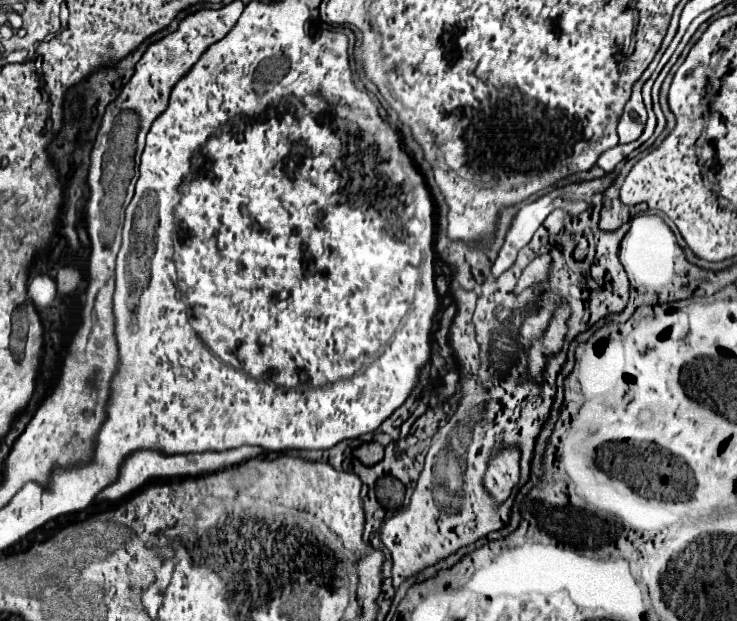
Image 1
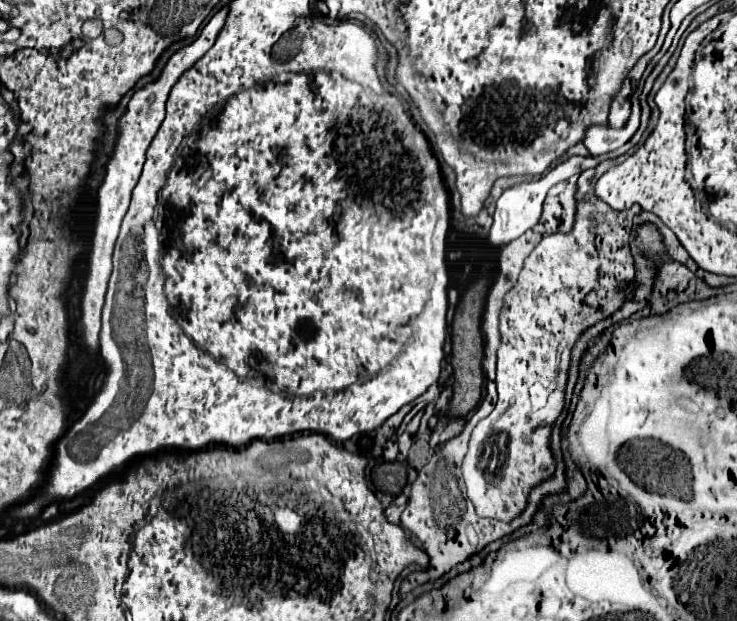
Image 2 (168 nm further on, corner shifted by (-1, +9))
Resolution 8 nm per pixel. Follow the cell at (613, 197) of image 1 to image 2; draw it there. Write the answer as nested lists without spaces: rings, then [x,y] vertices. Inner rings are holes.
[[[607,159],[599,163],[595,169],[583,171],[577,179],[577,213],[575,223],[569,233],[553,233],[547,235],[533,253],[525,259],[523,271],[515,283],[515,287],[505,295],[503,307],[499,313],[499,333],[501,345],[497,349],[497,395],[499,401],[491,415],[479,421],[479,425],[471,433],[469,451],[461,463],[461,477],[465,481],[465,493],[475,505],[479,517],[499,519],[503,523],[511,523],[517,519],[525,507],[527,497],[533,487],[547,481],[555,473],[555,459],[551,453],[551,427],[555,419],[561,415],[565,407],[565,387],[571,363],[571,349],[581,337],[581,333],[601,319],[611,317],[625,301],[629,301],[639,283],[635,279],[633,255],[629,235],[633,229],[633,217],[641,213],[641,207],[631,207],[629,211],[609,211],[605,203],[597,203],[593,199],[595,181],[613,167],[615,161]],[[595,293],[595,309],[583,309],[585,297]]]

